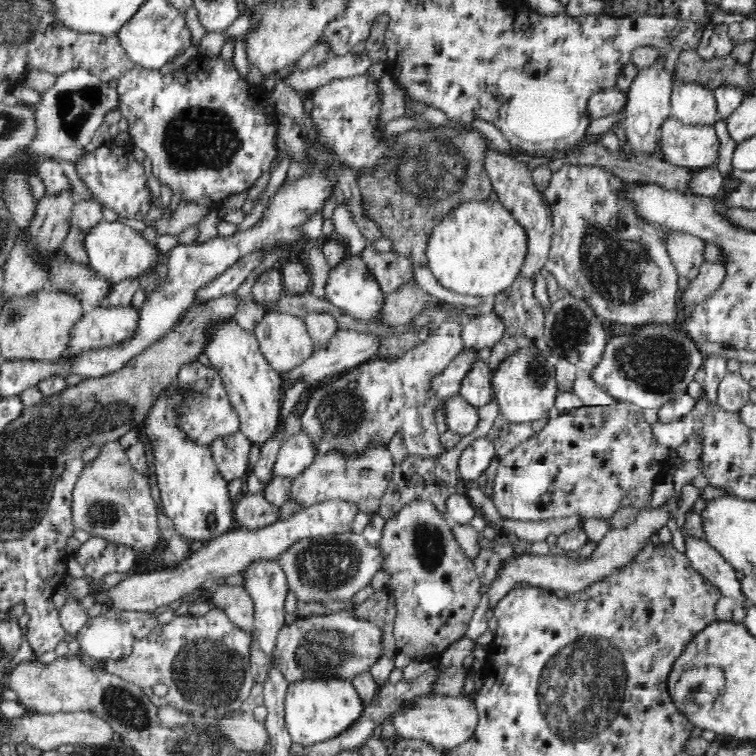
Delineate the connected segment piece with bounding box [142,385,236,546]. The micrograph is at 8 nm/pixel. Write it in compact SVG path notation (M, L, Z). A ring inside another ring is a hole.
M173 385L167 387L158 396L142 426L152 447L154 473L164 513L173 522L175 531L180 536L198 546L213 541L236 527L234 499L230 498L229 482L218 470L212 451L194 445L175 426L173 410L179 409L177 406L181 396L171 390L172 387Z

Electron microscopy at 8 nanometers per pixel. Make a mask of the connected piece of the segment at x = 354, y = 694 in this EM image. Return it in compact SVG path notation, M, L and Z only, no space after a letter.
M303 681L289 685L285 712L291 739L308 748L332 740L354 726L365 712L365 704L352 681Z

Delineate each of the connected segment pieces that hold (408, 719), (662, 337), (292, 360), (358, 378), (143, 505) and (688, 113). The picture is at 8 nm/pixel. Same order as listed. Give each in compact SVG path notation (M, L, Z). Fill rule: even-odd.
M436 695L420 698L418 703L410 704L406 711L396 714L388 722L395 728L394 738L427 742L432 748L447 754L474 736L479 728L480 716L475 700L468 696Z
M650 323L643 325L640 330L629 336L616 335L609 337L608 342L606 342L604 356L602 356L602 362L596 366L596 370L592 370L592 374L589 376L615 399L632 402L632 404L637 404L642 408L656 410L667 402L673 401L674 398L687 393L688 384L694 382L694 376L702 368L705 358L706 356L702 355L700 349L698 349L698 344L694 342L692 337L688 336L680 324Z
M266 313L254 334L266 360L281 374L310 358L316 351L304 319L282 313Z
M462 318L444 321L430 331L424 342L420 341L399 359L373 358L350 369L336 381L321 384L300 416L301 429L312 435L318 453L341 450L360 454L370 442L389 444L394 434L402 433L410 455L436 457L445 454L447 449L442 445L441 434L433 420L433 408L440 401L431 396L429 384L464 352L462 328Z
M118 441L108 442L102 448L103 452L98 460L90 464L84 463L84 470L76 482L71 504L74 528L84 530L90 536L106 538L113 543L130 545L135 552L166 546L160 531L157 503L150 495L150 480L130 465L126 450Z
M674 84L671 100L671 116L685 125L713 125L718 118L714 89L701 84Z

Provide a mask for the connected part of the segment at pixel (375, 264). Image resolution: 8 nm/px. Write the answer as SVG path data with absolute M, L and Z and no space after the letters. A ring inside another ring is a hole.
M367 243L366 248L362 249L359 257L370 269L370 272L378 279L382 291L385 295L394 292L398 286L405 282L414 282L411 273L412 262L408 257L400 255L391 250L389 252L378 252L374 244Z

